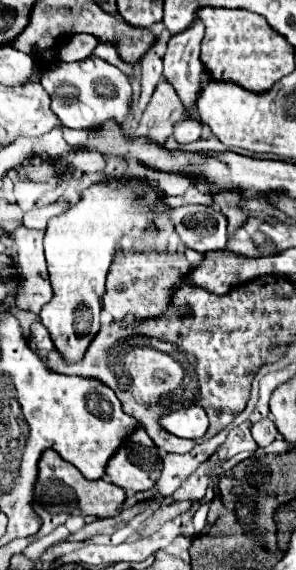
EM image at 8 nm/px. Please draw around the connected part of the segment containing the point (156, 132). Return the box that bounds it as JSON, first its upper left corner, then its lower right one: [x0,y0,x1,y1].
[135,81,189,143]

